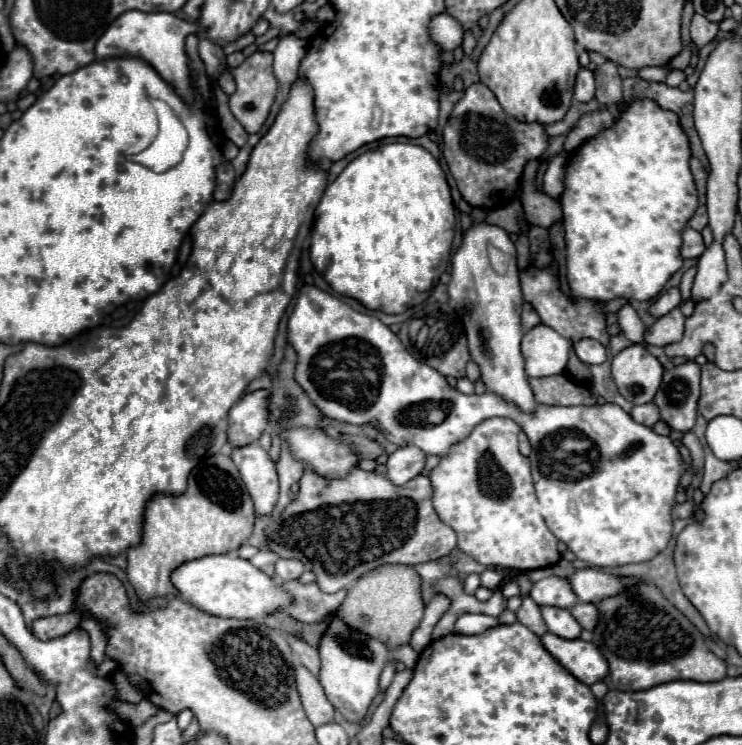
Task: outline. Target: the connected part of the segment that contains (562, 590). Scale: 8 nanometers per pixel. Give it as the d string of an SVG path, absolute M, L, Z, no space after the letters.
M543 578L531 586L529 596L539 606L557 606L557 608L571 608L579 602L575 594L571 594L571 586L567 586L565 578Z

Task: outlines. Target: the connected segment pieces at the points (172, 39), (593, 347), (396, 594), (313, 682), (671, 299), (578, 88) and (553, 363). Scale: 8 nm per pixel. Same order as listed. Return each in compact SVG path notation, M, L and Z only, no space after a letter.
M129 10L123 12L99 38L95 46L95 54L99 60L103 58L119 58L119 56L137 56L147 60L163 80L167 80L179 96L183 96L187 102L193 100L193 88L191 88L191 74L189 74L189 60L185 54L185 38L189 32L196 33L196 24L189 24L187 20L177 18L169 12L139 12Z
M583 338L581 342L575 344L575 354L579 356L581 362L585 364L603 364L607 360L605 356L605 346L601 346L599 342L591 340L591 338Z
M383 564L373 572L361 576L341 604L339 618L343 618L351 628L363 630L373 638L379 638L387 648L403 646L409 642L411 632L419 626L423 618L425 602L421 598L421 576L407 564Z
M297 668L295 670L295 680L297 680L297 690L301 694L301 702L305 708L305 714L313 726L323 726L333 722L335 718L335 708L327 700L319 680L315 674L311 674L307 668Z
M669 288L669 290L663 290L655 300L653 304L649 306L649 314L653 318L661 318L665 314L669 314L673 308L677 308L681 302L681 294L679 294L679 288Z
M581 68L577 74L577 84L575 84L575 100L579 102L589 102L595 98L595 78L593 72L587 68Z
M539 324L531 328L521 342L525 356L525 372L533 378L561 374L569 360L571 342L557 334L553 328Z

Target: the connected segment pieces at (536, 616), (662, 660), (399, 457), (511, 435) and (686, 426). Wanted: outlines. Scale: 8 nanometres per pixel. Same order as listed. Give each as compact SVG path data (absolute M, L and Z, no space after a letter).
M529 596L523 598L523 604L517 610L517 620L521 624L525 624L527 628L531 628L537 636L543 636L547 632L547 624L545 624L545 620L541 616L541 608Z
M637 578L633 586L625 586L619 594L601 600L597 610L599 622L591 642L609 660L609 676L619 690L645 690L671 680L713 682L725 678L725 662L705 646L701 632L653 582Z
M405 446L397 448L385 462L385 478L397 486L403 486L411 478L415 478L425 466L423 454L419 450Z
M489 418L483 420L475 430L467 436L467 440L455 444L447 458L431 470L429 480L433 486L433 508L437 516L455 530L457 548L467 556L489 568L513 568L513 570L537 570L553 566L561 560L559 542L545 526L539 510L535 488L531 480L529 458L525 458L517 448L519 426L507 418Z
M689 360L665 372L655 404L661 420L677 432L689 432L695 424L699 400L699 366Z

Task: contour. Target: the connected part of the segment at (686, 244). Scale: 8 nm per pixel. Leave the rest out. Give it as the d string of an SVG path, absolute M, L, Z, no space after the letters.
M685 228L683 230L683 244L681 244L681 256L683 258L699 258L705 250L705 244L703 244L703 238L697 230L693 228Z

